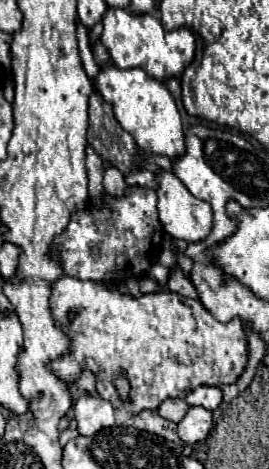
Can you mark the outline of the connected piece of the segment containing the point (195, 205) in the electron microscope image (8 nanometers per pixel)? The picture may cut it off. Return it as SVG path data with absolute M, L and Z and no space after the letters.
M160 171L154 175L156 183L158 183L158 213L160 213L160 223L164 225L166 233L170 233L176 239L184 239L186 243L194 243L194 241L202 241L206 239L206 235L210 233L210 223L212 223L212 215L210 215L210 205L198 197L194 197L184 183L172 173L172 171Z

